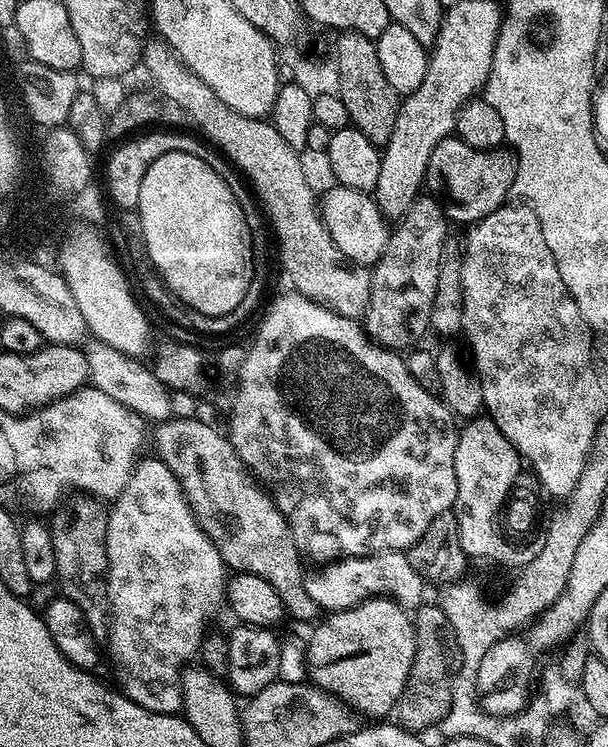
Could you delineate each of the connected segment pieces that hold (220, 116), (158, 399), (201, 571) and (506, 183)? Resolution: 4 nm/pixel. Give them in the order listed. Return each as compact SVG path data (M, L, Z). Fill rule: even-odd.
M152 38L145 43L142 68L143 64L157 90L174 107L181 108L200 127L199 135L217 144L221 148L217 149L246 177L274 233L275 243L276 240L280 243L280 264L293 284L291 287L306 298L359 321L368 310L372 273L344 256L334 238L330 238L320 219L317 197L312 197L312 188L300 161L301 153L291 148L267 119L238 114L238 110L226 106L226 102L222 102L198 74L189 70L163 39Z
M92 340L88 348L86 347L85 356L89 381L93 387L102 390L104 394L109 394L110 398L114 398L141 419L148 418L157 424L171 417L169 400L171 391L158 381L146 362L144 364L141 359L118 351L112 345L99 340Z
M141 459L133 467L126 486L110 504L108 529L106 530L106 550L108 551L108 635L106 637L106 645L108 644L108 656L112 659L112 668L116 671L117 682L115 681L115 683L118 685L119 691L129 696L135 704L142 706L146 710L176 714L182 708L180 702L180 674L182 667L191 661L188 660L191 656L193 659L199 653L200 641L206 634L204 626L208 620L208 615L219 604L221 607L225 603L226 565L218 550L215 548L215 544L211 542L211 538L203 532L194 518L194 514L188 505L188 500L184 497L184 491L180 488L180 483L174 478L174 474L160 459L151 459Z
M453 134L447 136L438 146L434 146L434 154L430 154L428 163L427 187L433 193L444 192L449 200L443 201L442 207L449 219L456 220L463 226L471 226L476 221L494 214L494 210L505 207L504 200L516 187L518 162L515 151L507 147L475 148Z

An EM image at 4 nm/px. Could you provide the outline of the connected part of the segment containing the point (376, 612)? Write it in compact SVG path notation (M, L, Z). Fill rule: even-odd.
M373 598L354 608L325 615L316 626L312 637L309 635L306 640L307 679L361 717L387 717L384 715L389 715L400 700L414 662L413 617L395 600Z

